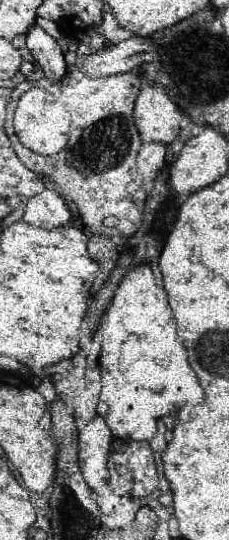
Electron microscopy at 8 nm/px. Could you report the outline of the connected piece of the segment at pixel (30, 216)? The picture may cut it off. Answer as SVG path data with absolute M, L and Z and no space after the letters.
M44 189L40 195L34 195L24 205L24 221L36 227L60 227L66 225L70 219L70 211L66 209L66 203L60 195L56 195L52 189Z

